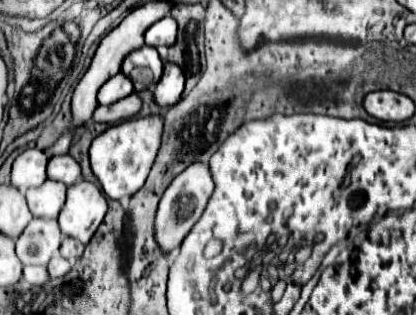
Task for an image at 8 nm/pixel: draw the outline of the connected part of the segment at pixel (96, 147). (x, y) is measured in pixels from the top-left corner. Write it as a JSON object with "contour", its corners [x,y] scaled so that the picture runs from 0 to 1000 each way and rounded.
{"contour":[[[322,371],[298,390],[269,397],[240,422],[214,473],[214,508],[226,556],[240,575],[245,606],[264,632],[293,632],[298,619],[322,619],[351,575],[356,543],[375,505],[389,448],[389,371]]]}

